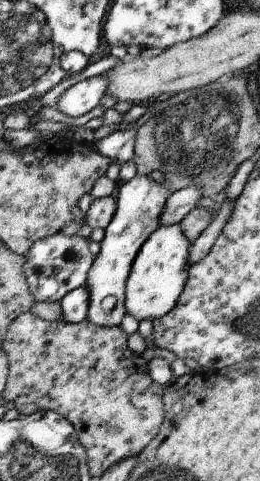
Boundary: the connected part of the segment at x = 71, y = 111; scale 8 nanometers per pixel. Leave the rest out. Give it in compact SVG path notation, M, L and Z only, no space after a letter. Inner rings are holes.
M105 73L81 81L65 91L56 108L65 116L79 118L99 104L99 100L107 94L109 84Z

